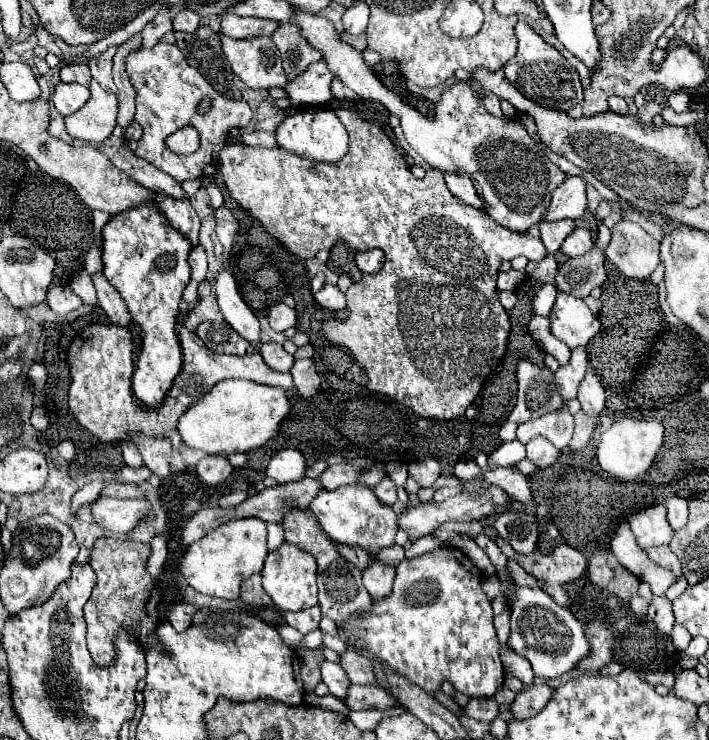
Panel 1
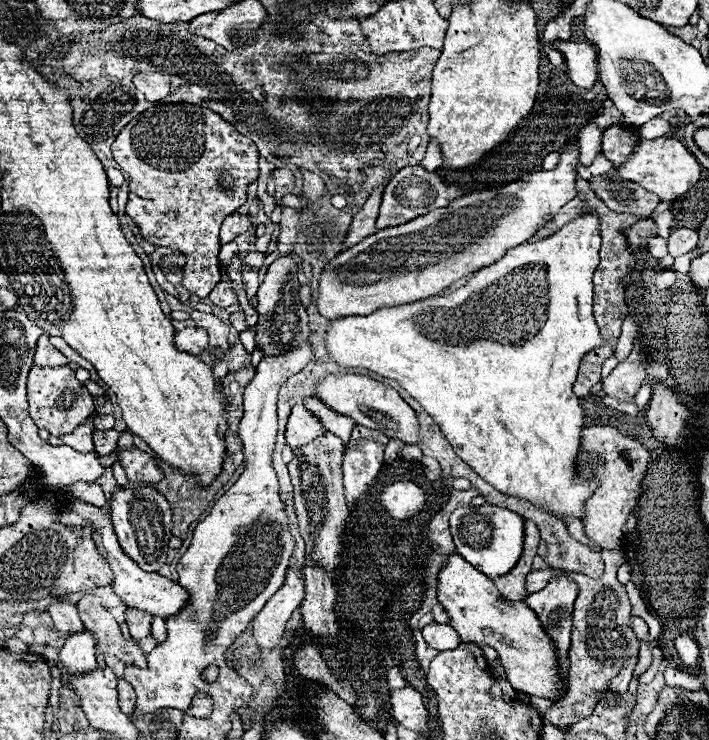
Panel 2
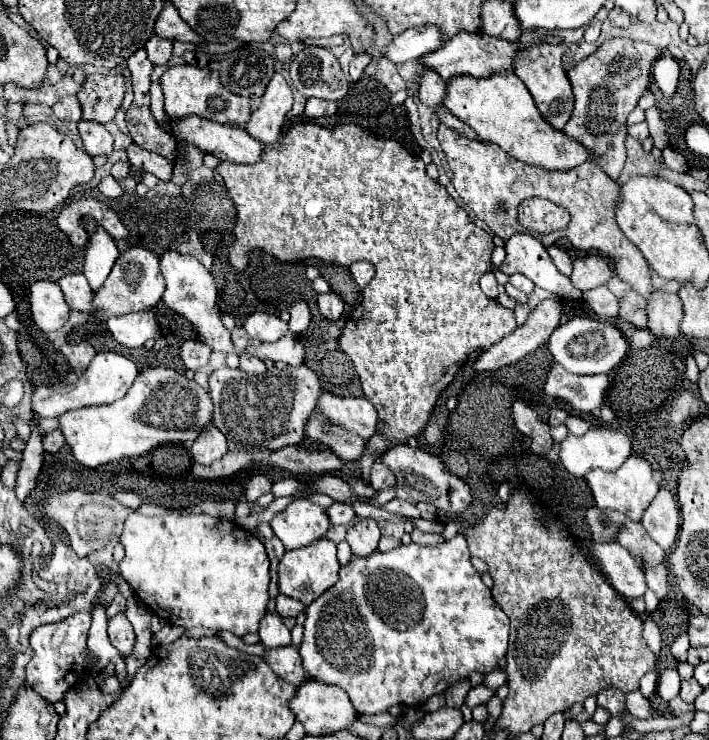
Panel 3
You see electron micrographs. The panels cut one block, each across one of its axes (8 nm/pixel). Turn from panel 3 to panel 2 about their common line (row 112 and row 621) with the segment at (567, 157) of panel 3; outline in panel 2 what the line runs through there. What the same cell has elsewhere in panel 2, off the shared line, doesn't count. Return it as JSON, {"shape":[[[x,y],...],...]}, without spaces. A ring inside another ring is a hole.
{"shape":[[[452,554],[438,574],[438,602],[448,612],[452,628],[464,642],[492,646],[498,652],[514,690],[548,700],[566,694],[564,686],[568,686],[568,682],[560,678],[554,640],[546,634],[534,610],[522,600],[510,602],[502,598],[494,588],[494,582],[460,558],[460,554]]]}

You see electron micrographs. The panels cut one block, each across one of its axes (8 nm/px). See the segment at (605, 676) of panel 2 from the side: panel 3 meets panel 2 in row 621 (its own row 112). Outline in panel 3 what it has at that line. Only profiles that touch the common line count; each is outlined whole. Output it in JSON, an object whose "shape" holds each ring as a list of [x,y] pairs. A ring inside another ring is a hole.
{"shape":[[[612,38],[606,40],[592,56],[580,60],[568,70],[576,102],[572,116],[564,126],[564,134],[580,142],[594,156],[594,162],[616,182],[626,160],[626,118],[648,88],[652,62],[660,54],[662,52],[650,44],[632,42],[628,38]]]}

